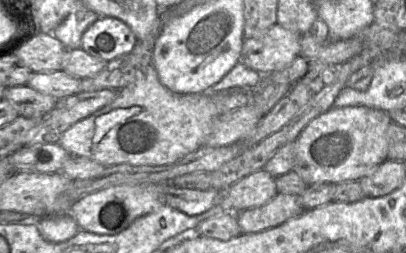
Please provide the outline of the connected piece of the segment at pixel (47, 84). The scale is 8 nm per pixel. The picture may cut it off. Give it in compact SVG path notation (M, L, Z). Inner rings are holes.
M63 70L32 72L27 85L57 100L81 92L81 79L69 75Z

